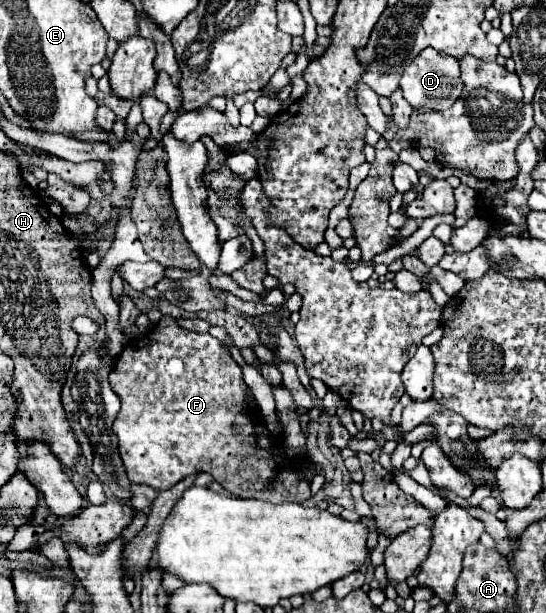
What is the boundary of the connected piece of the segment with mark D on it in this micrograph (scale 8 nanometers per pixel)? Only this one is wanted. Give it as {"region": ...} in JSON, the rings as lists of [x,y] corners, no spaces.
{"region":[[[424,49],[416,55],[416,59],[404,69],[404,75],[400,79],[400,89],[406,97],[406,101],[414,109],[448,109],[456,97],[460,97],[462,81],[460,81],[460,69],[458,59],[452,55],[446,55],[436,49]]]}

